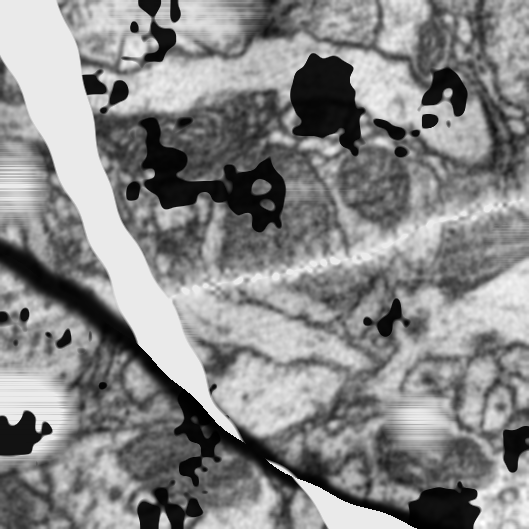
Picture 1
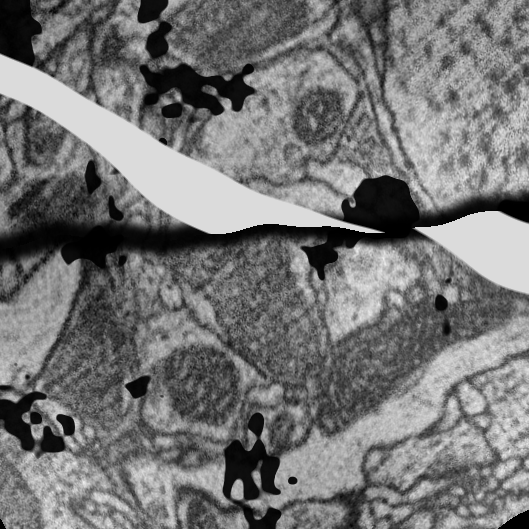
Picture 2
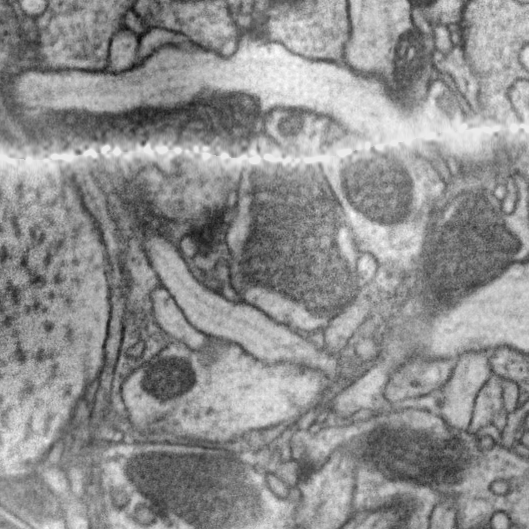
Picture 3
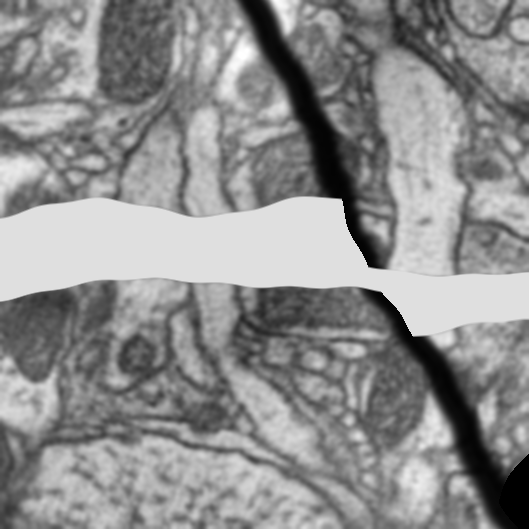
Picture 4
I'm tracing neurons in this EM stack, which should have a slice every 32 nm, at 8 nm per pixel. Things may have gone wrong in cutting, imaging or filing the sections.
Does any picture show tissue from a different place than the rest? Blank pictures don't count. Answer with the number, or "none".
none

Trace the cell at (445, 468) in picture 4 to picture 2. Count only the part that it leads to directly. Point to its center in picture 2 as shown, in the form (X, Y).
(471, 399)

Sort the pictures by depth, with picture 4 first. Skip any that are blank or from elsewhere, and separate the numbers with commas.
4, 1, 3, 2

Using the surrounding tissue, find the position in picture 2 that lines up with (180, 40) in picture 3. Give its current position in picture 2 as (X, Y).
(424, 432)

